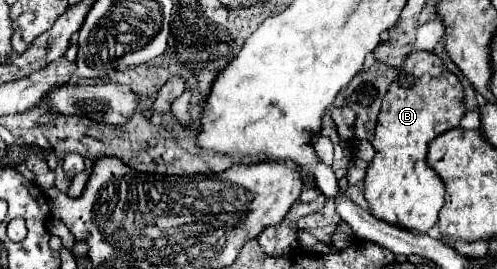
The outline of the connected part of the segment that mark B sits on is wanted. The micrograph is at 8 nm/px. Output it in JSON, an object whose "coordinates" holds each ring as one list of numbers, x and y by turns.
{"coordinates":[[411,51,403,63,403,73,413,75,415,83,411,89,403,89,393,81,383,97,375,135,371,139,375,157,363,179,363,195,373,217,413,233,427,233,437,223,445,195,439,175,425,163,427,145,437,135,459,125,465,113,463,87,443,61,429,51]]}

